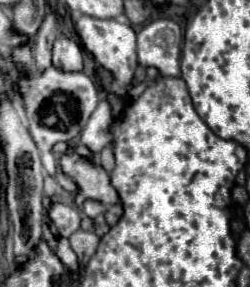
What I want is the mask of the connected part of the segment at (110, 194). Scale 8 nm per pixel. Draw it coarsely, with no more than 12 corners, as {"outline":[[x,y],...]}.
{"outline":[[63,154],[61,168],[79,198],[119,202],[111,178],[93,160]]}

